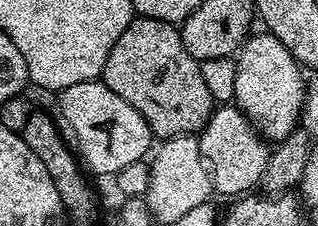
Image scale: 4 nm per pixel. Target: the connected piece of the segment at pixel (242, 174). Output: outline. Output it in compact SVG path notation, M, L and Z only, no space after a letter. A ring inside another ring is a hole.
M218 105L209 118L209 123L200 130L201 154L205 158L209 177L213 179L213 188L218 195L245 196L252 191L249 190L252 186L256 187L260 183L269 163L271 146L261 137L257 127L245 117L243 111L237 109L236 105L228 105Z

